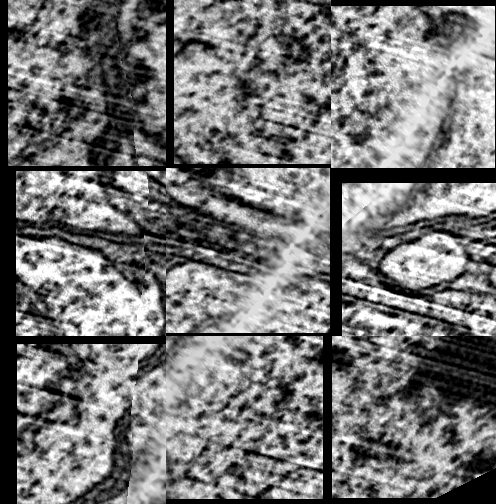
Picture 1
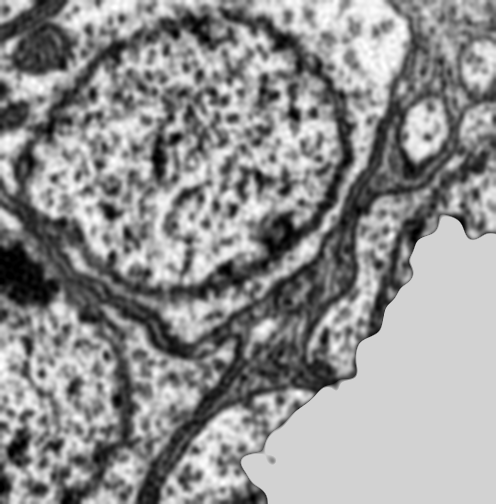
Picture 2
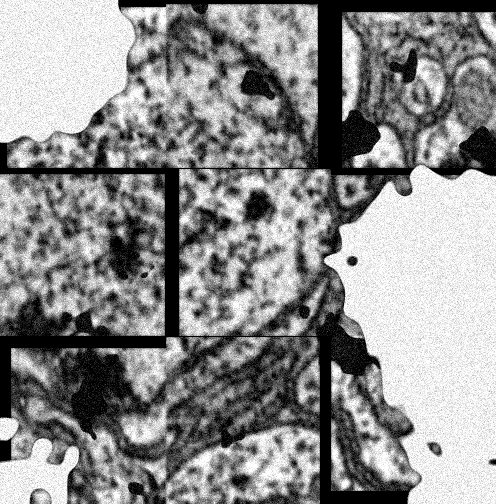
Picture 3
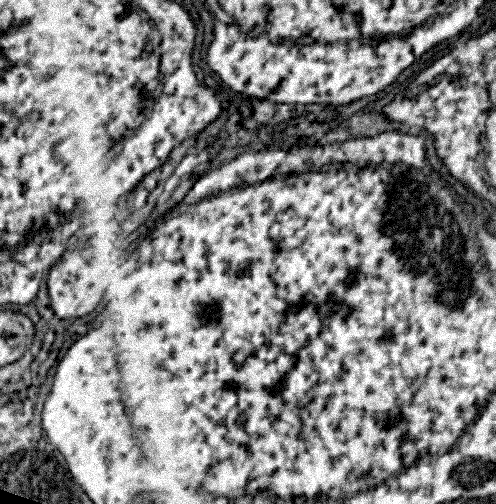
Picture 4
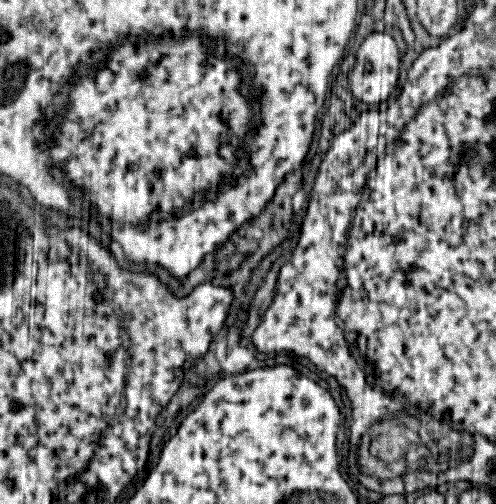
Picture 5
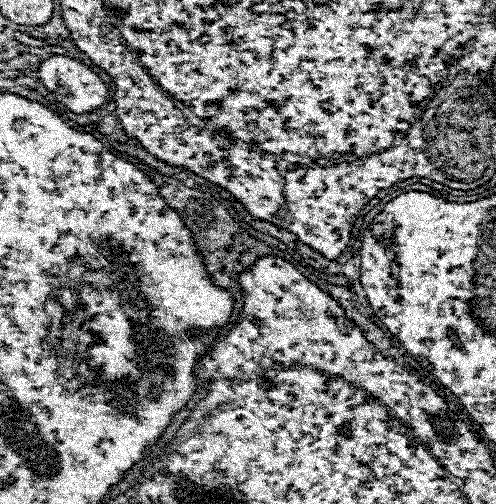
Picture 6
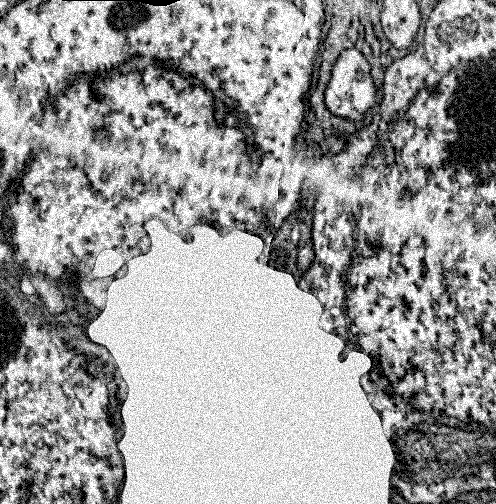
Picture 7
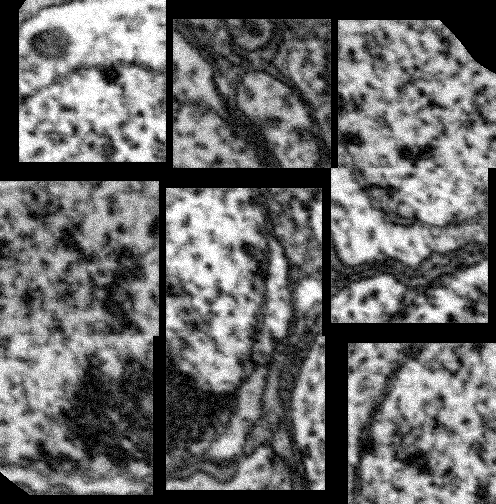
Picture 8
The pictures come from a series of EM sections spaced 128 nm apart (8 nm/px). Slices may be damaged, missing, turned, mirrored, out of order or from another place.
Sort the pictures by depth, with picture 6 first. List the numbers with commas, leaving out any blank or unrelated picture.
6, 5, 7, 2, 1, 3, 4, 8

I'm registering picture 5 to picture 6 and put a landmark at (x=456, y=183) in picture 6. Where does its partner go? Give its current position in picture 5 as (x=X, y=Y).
(x=350, y=454)

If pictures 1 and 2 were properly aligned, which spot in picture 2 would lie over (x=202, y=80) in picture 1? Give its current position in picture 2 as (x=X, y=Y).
(x=161, y=242)

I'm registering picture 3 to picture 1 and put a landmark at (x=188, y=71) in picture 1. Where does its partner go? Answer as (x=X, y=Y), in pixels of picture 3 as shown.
(x=121, y=318)

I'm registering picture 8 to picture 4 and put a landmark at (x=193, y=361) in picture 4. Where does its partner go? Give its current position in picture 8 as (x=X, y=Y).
(x=142, y=152)

